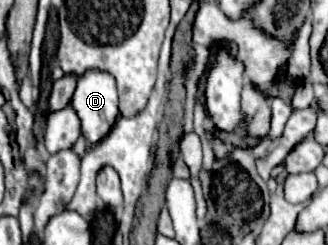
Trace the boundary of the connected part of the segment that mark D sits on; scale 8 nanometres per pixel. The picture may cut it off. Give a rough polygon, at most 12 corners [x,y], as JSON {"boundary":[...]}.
{"boundary":[[86,71],[70,105],[86,141],[102,141],[120,115],[114,77]]}

